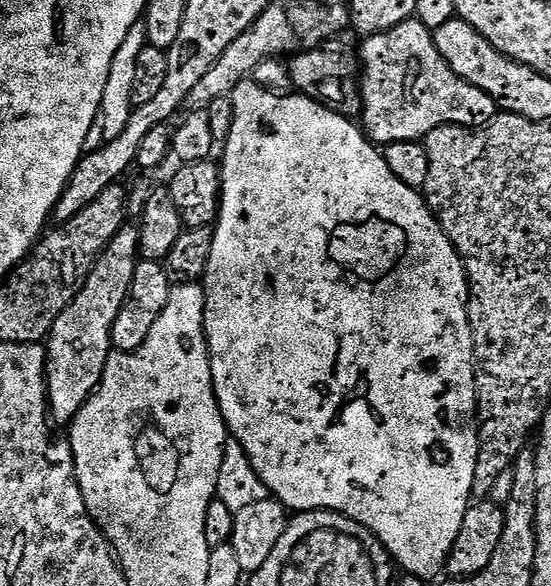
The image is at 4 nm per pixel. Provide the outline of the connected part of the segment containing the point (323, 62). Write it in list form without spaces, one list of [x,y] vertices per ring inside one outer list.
[[[325,39],[313,49],[297,52],[287,62],[288,79],[297,94],[314,99],[322,107],[349,119],[356,119],[364,112],[360,94],[360,58],[344,39]]]

